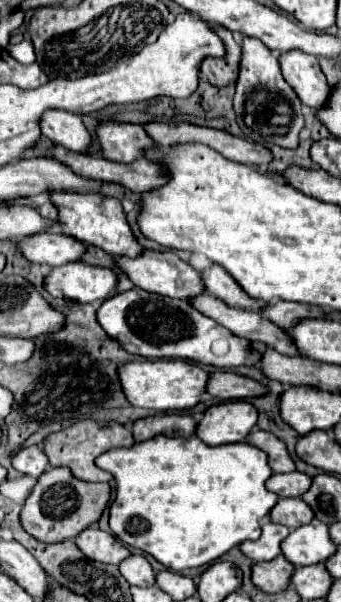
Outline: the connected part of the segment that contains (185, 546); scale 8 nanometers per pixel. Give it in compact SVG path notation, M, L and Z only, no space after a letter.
M155 436L153 440L139 442L131 448L107 450L95 464L117 480L117 498L111 504L109 518L111 530L123 544L151 554L173 572L207 566L241 542L257 540L261 536L261 518L265 518L279 500L277 494L265 488L265 482L273 474L267 464L267 454L249 442L211 448L197 436Z

